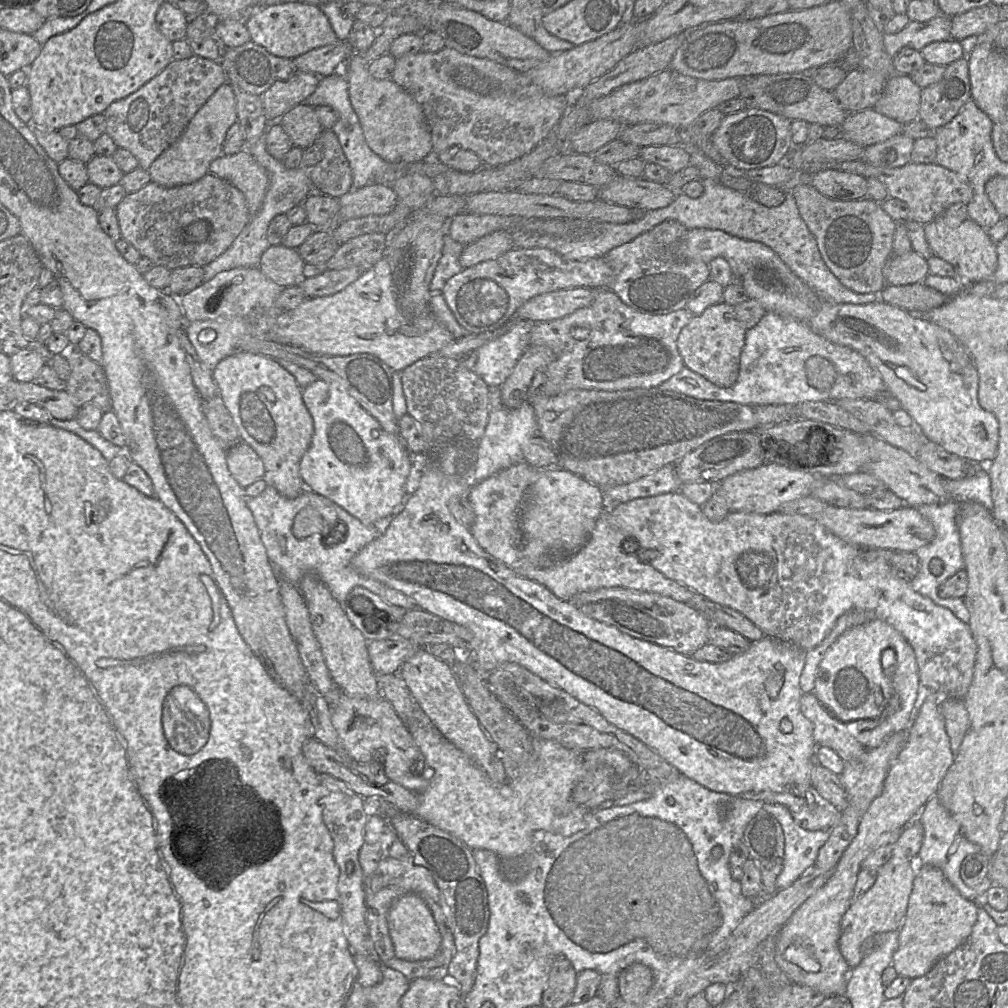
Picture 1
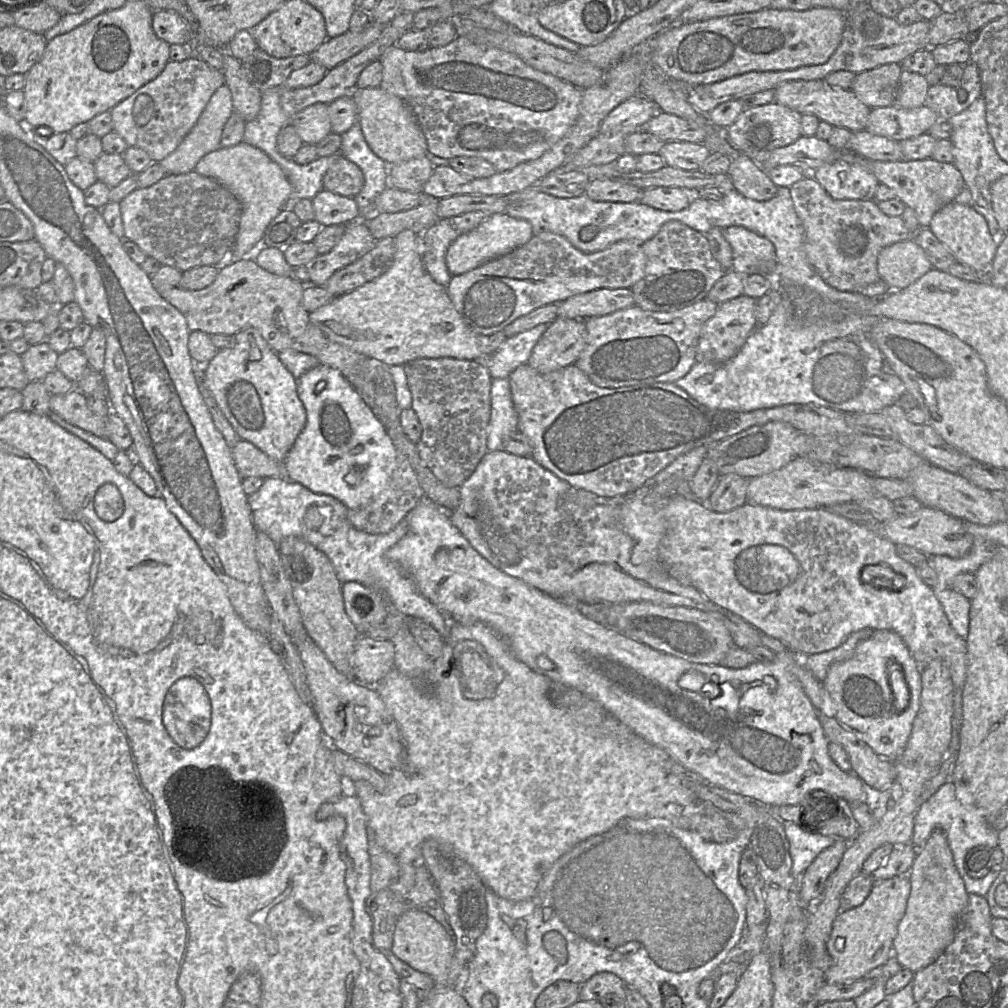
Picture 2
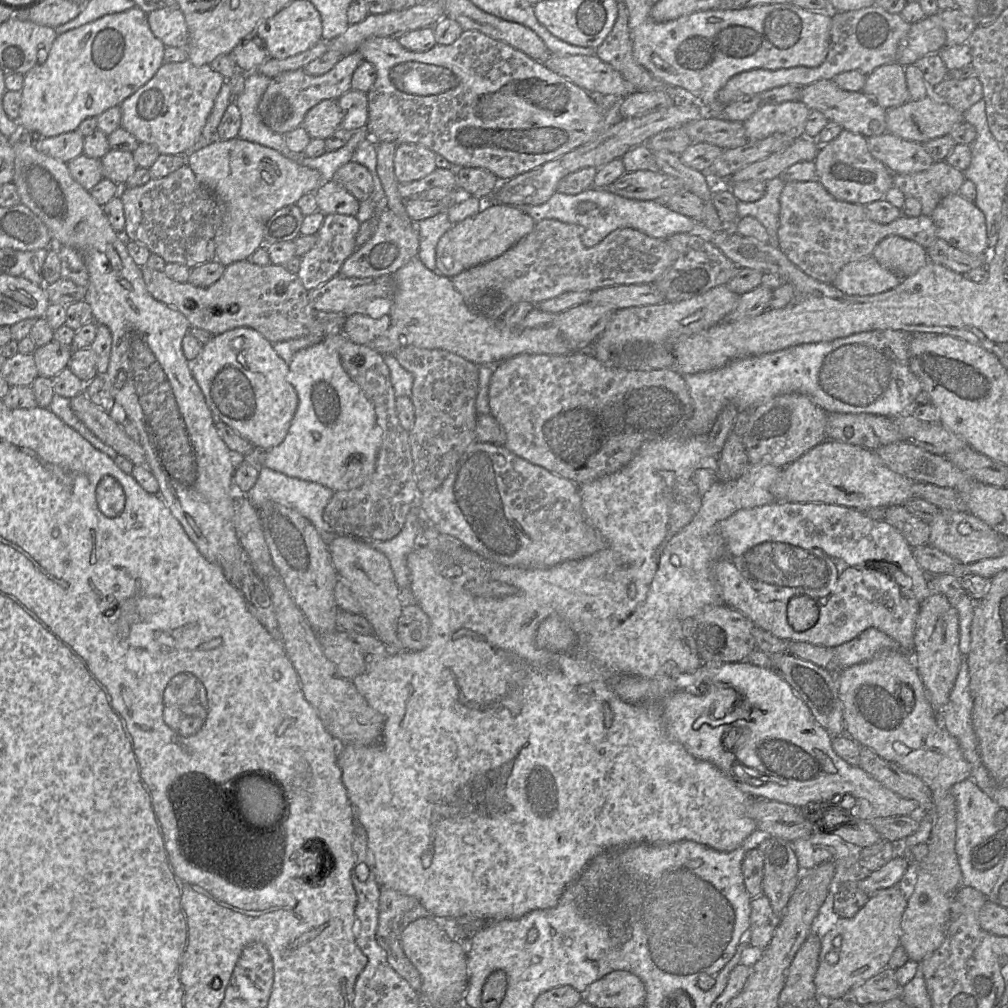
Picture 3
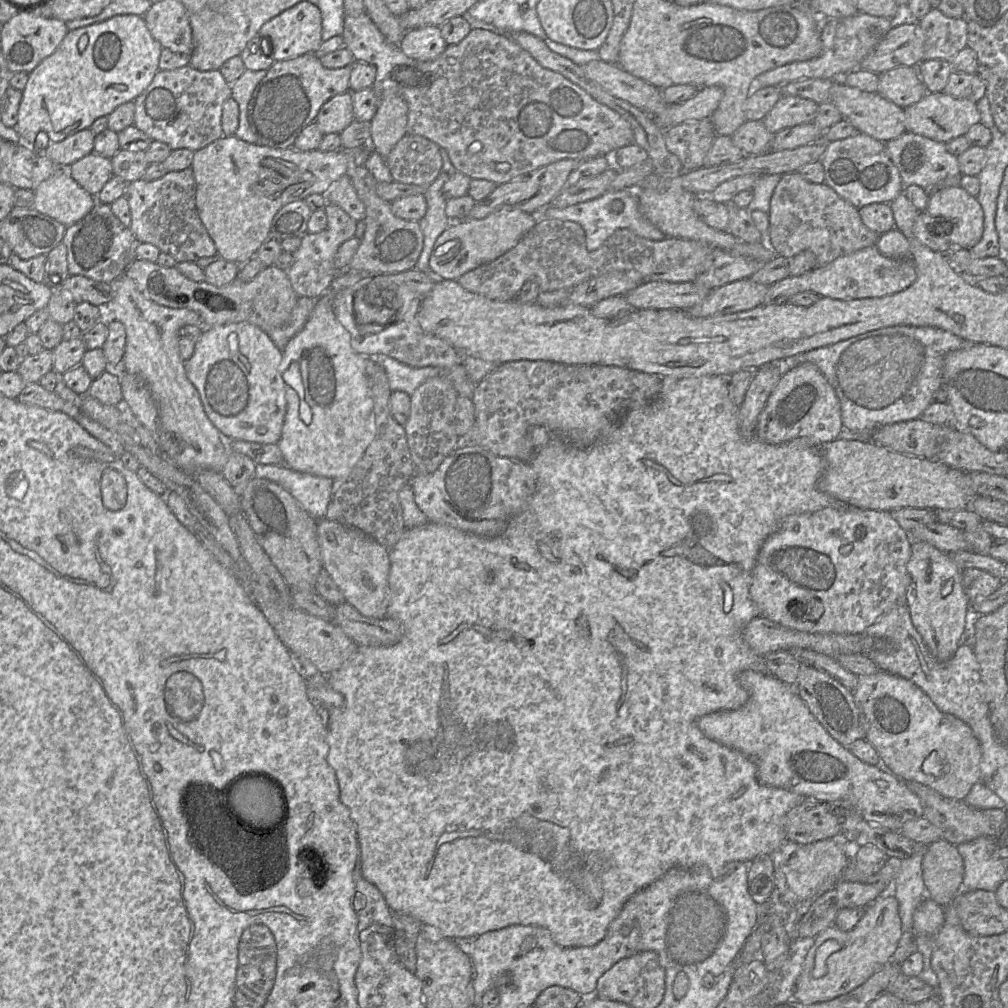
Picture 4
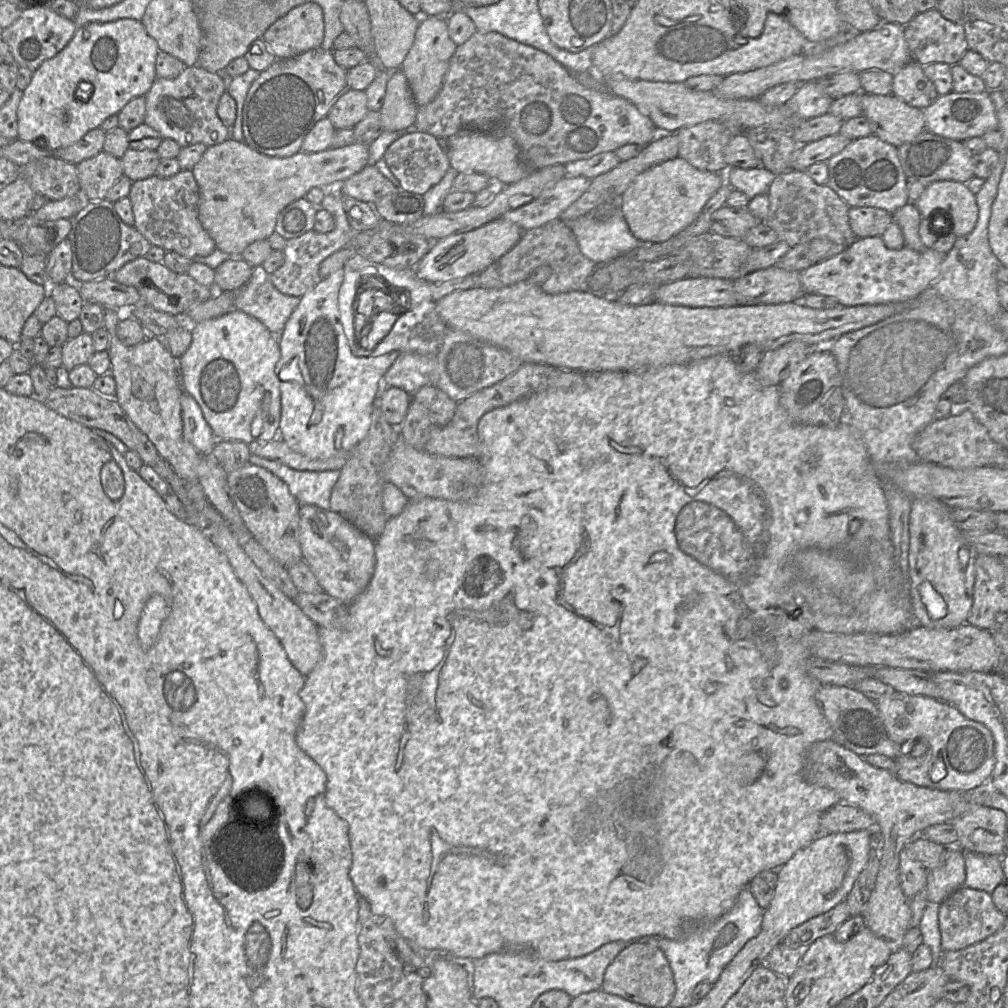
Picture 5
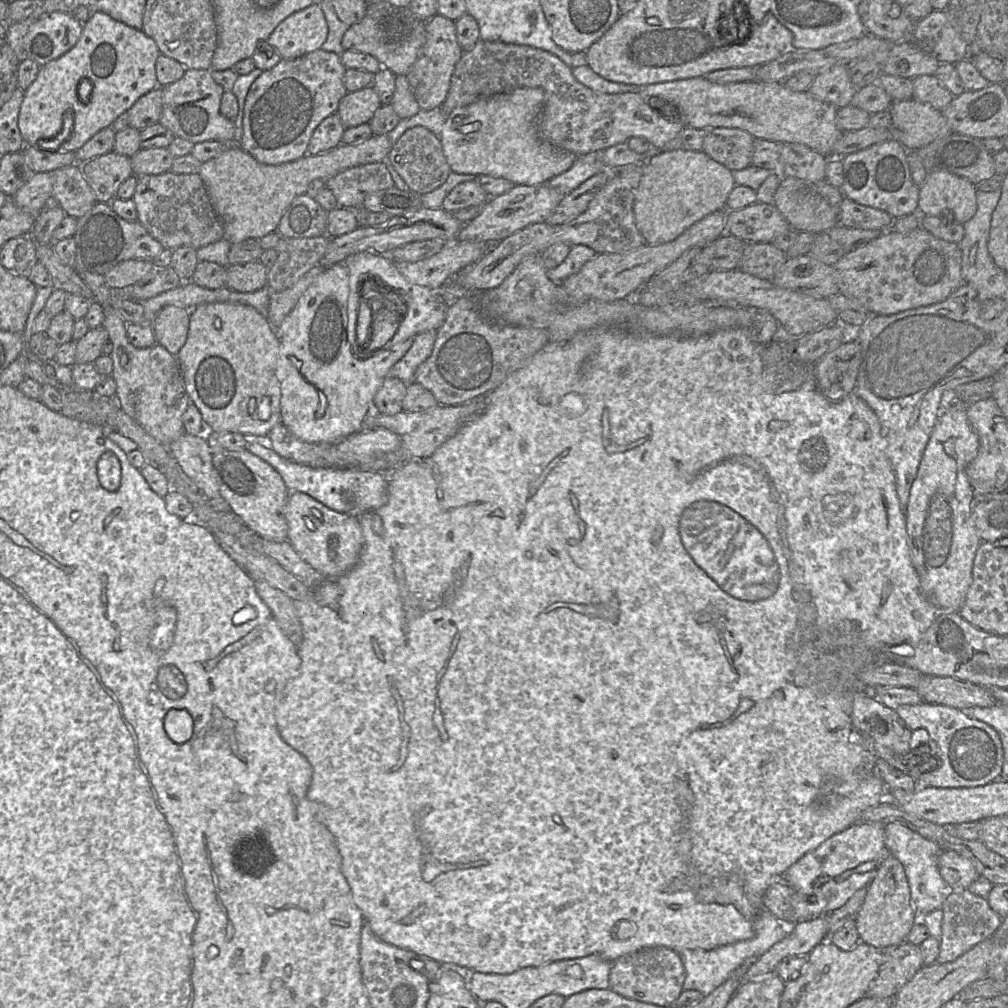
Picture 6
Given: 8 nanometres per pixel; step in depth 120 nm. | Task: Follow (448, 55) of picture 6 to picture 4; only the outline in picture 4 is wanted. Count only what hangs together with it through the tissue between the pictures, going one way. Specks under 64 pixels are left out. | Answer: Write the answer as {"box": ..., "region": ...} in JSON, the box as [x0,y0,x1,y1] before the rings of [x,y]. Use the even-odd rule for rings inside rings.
{"box":[399,25,447,61],"region":[[[428,25],[406,31],[399,46],[409,58],[430,61],[444,52],[447,43],[440,27]]]}

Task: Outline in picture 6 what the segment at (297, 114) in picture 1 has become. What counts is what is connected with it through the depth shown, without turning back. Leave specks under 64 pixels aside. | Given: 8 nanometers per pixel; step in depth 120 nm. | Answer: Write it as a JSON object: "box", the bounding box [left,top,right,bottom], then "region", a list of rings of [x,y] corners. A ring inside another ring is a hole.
{"box":[336,85,380,128],"region":[[[370,85],[358,91],[348,92],[340,101],[336,113],[345,128],[352,128],[369,123],[380,106],[380,98]]]}

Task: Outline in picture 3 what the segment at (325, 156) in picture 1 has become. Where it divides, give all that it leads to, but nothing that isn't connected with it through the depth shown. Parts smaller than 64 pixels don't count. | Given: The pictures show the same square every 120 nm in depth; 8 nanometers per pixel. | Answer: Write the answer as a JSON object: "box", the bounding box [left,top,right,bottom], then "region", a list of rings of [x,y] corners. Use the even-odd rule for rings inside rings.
{"box":[333,161,374,202],"region":[[[354,161],[341,166],[334,173],[333,180],[341,184],[359,202],[367,200],[374,191],[373,177],[370,171]]]}

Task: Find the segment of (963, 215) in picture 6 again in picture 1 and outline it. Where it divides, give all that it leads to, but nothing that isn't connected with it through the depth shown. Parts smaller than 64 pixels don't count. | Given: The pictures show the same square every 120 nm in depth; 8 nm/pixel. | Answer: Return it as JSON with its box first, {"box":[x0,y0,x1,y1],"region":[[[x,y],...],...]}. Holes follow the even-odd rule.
{"box":[924,215,997,284],"region":[[[939,215],[924,225],[926,240],[934,256],[949,262],[955,269],[957,277],[967,284],[974,284],[990,279],[997,267],[996,243],[990,238],[986,229],[970,218],[962,221],[957,227],[947,225]]]}

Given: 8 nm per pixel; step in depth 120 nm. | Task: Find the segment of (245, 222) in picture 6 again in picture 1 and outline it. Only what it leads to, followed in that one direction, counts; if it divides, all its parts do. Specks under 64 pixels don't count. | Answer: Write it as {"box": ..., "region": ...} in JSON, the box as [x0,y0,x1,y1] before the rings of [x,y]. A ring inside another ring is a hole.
{"box":[208,149,269,217],"region":[[[246,149],[232,155],[221,154],[210,163],[208,173],[230,182],[244,194],[250,217],[261,208],[269,176]]]}

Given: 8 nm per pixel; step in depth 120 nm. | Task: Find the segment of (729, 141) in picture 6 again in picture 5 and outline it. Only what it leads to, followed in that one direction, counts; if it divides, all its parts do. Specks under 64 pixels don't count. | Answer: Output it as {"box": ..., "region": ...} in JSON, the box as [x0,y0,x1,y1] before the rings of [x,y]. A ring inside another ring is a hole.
{"box":[673,120,736,173],"region":[[[709,120],[673,134],[678,138],[678,157],[699,170],[726,173],[729,167],[724,161],[723,149],[736,135],[728,126]]]}

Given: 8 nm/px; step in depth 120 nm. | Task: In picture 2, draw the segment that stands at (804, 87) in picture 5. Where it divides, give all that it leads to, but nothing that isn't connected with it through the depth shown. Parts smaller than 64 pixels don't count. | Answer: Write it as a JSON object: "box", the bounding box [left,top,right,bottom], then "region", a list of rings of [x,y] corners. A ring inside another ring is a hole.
{"box":[723,102,802,163],"region":[[[773,102],[744,109],[732,125],[723,129],[734,148],[756,163],[761,163],[771,151],[795,142],[802,135],[801,119],[801,113]]]}

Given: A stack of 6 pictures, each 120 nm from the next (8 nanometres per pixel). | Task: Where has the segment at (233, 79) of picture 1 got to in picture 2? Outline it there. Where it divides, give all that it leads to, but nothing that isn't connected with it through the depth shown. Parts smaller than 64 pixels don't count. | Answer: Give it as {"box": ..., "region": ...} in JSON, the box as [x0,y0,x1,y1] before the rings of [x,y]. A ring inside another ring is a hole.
{"box":[241,49,311,92],"region":[[[256,49],[241,61],[248,81],[260,92],[282,87],[290,74],[311,62],[310,55],[275,58]]]}

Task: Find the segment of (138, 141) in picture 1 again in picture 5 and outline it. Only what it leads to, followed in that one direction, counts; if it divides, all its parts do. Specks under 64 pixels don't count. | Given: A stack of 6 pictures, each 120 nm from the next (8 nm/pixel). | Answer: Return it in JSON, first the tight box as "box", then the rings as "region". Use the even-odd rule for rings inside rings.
{"box":[144,66,231,147],"region":[[[199,66],[186,67],[174,79],[157,78],[145,95],[146,115],[144,124],[158,131],[163,139],[173,139],[181,147],[196,143],[203,143],[206,146],[221,144],[231,137],[231,129],[221,121],[217,114],[219,100],[225,92],[226,87],[221,75],[209,72]]]}

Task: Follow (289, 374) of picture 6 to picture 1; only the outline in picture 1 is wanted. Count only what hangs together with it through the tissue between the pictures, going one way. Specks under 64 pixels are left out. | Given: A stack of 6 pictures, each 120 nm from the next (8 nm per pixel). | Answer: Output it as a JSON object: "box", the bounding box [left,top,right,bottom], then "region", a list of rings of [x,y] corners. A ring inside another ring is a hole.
{"box":[227,379,416,526],"region":[[[317,379],[302,390],[302,398],[314,422],[314,434],[312,437],[311,445],[303,455],[299,465],[300,476],[306,486],[306,489],[312,490],[313,492],[333,501],[365,525],[372,526],[376,522],[394,514],[394,511],[402,504],[403,500],[407,496],[408,478],[411,473],[413,464],[416,464],[416,461],[413,462],[413,455],[411,455],[407,448],[405,448],[400,443],[396,436],[386,432],[380,423],[365,409],[363,409],[356,401],[356,399],[353,398],[339,384]],[[243,441],[227,450],[227,466],[233,478],[244,489],[266,475],[261,458]]]}

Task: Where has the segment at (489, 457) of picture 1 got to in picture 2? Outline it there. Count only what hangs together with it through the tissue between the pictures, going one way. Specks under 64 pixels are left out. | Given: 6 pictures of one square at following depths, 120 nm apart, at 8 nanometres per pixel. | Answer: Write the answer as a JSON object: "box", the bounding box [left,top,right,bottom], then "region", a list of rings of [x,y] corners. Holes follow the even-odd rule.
{"box":[487,378,518,451],"region":[[[493,378],[491,380],[490,407],[487,451],[503,450],[504,438],[518,431],[518,414],[512,402],[508,379]]]}

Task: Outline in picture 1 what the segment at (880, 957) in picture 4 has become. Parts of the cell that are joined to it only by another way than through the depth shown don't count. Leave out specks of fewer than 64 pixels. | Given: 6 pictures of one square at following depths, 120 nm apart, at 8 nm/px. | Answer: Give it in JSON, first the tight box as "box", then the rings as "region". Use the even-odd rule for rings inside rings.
{"box":[839,859,916,967],"region":[[[889,859],[877,873],[874,884],[859,898],[853,899],[841,920],[839,950],[848,966],[856,967],[863,958],[864,941],[877,933],[899,930],[905,918],[916,873],[915,861]]]}

